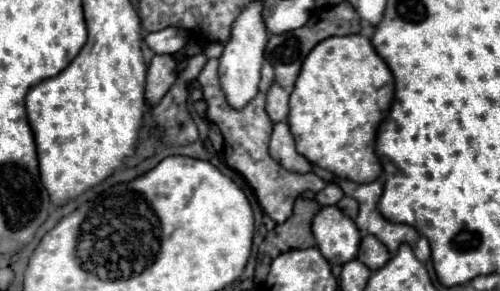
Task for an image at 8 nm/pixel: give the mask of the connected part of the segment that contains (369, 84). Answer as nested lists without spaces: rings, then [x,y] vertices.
[[[364,35],[328,37],[320,41],[304,59],[300,77],[289,99],[287,123],[296,139],[296,149],[310,163],[332,171],[338,177],[354,183],[372,183],[380,177],[382,165],[376,157],[376,135],[382,121],[388,117],[394,101],[394,77],[388,65],[378,57],[372,43]]]

